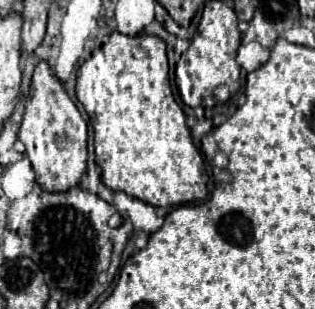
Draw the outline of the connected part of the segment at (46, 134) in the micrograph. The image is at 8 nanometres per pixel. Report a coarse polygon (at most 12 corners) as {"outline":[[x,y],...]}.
{"outline":[[47,62],[19,140],[37,184],[67,192],[87,170],[87,122]]}

